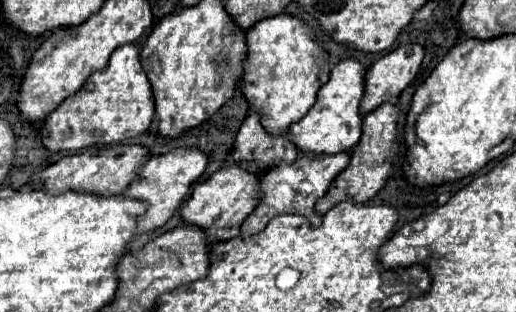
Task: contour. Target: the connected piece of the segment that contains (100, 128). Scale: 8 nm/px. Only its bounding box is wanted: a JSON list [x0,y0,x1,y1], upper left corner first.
[41,45,153,151]

